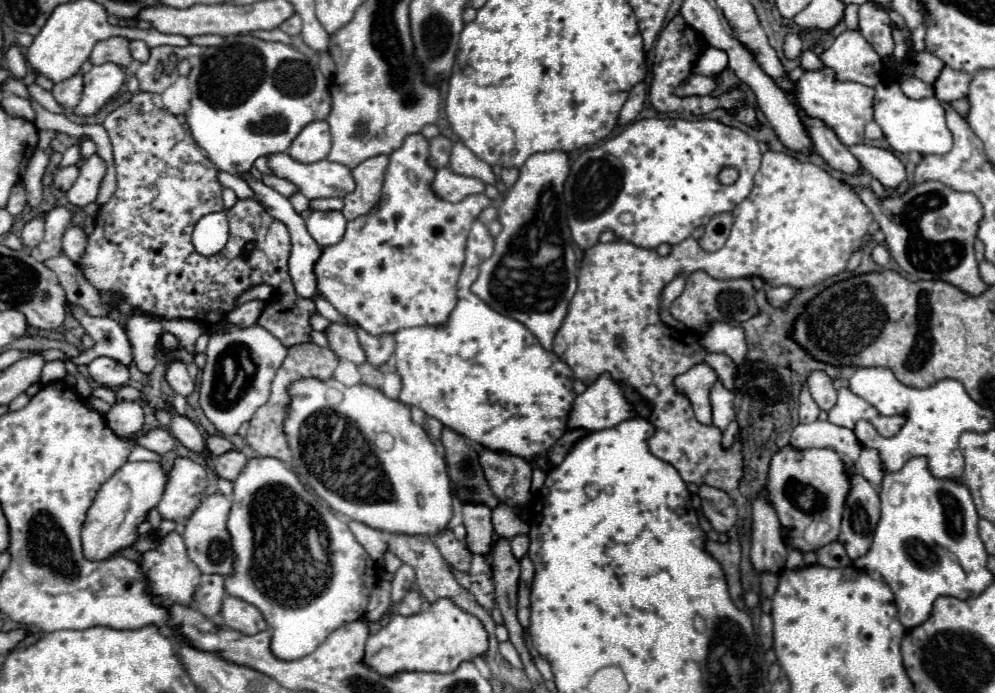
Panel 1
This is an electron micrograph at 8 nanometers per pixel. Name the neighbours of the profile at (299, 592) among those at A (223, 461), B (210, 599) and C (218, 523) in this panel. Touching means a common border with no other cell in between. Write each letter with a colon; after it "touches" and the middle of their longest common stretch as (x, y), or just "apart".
A: touches (241, 470)
B: touches (225, 585)
C: touches (230, 539)

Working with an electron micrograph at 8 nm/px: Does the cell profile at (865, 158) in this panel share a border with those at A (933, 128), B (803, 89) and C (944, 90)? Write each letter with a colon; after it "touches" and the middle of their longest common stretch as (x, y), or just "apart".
A: touches (892, 150)
B: touches (857, 143)
C: apart

